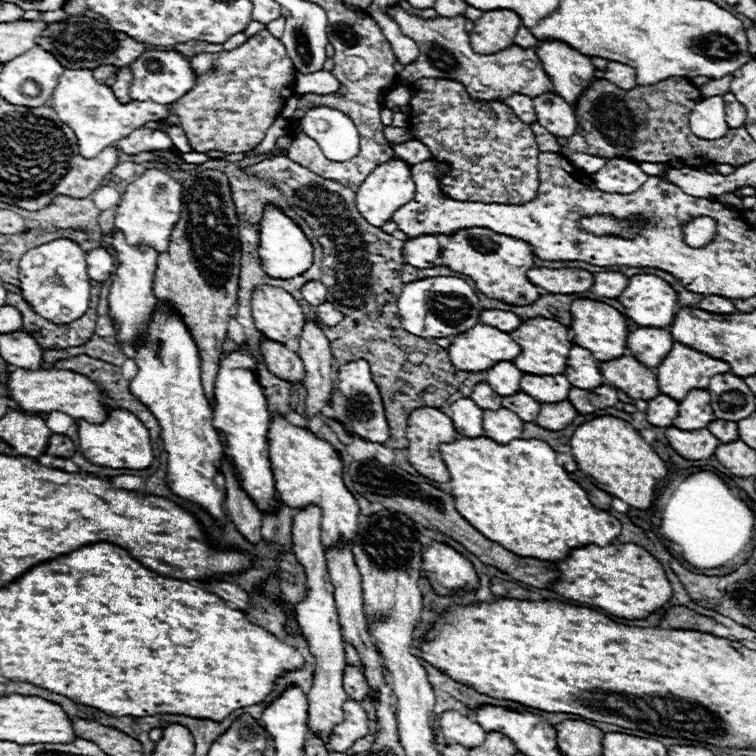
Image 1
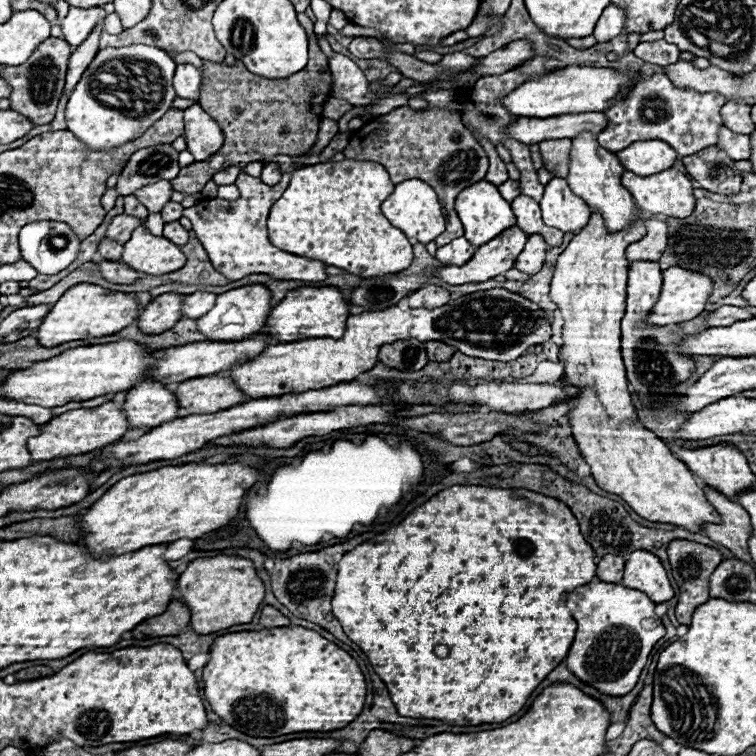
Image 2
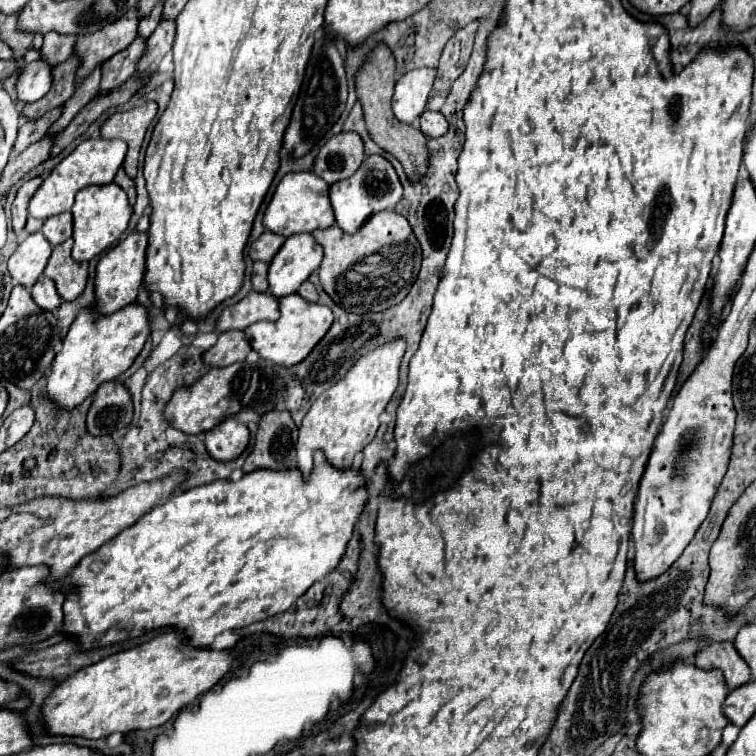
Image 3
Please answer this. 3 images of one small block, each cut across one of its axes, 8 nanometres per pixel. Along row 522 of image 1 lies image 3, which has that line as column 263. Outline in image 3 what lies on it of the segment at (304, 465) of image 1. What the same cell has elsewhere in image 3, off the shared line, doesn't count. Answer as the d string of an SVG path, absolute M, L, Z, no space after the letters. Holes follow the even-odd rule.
M290 294L280 298L280 320L278 322L256 322L246 328L246 336L252 344L252 348L260 354L260 358L270 360L278 366L296 366L300 364L320 338L328 332L328 326L332 326L334 314L324 304L310 304L298 294Z

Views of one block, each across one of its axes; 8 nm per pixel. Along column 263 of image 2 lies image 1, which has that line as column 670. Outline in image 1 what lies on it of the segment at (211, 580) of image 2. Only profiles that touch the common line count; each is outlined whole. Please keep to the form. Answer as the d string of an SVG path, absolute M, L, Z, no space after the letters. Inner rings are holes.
M590 544L572 550L566 562L558 562L558 570L562 572L562 578L552 586L554 592L570 600L598 606L604 612L626 620L644 620L650 614L660 612L674 594L662 564L636 544L610 544L606 548Z

